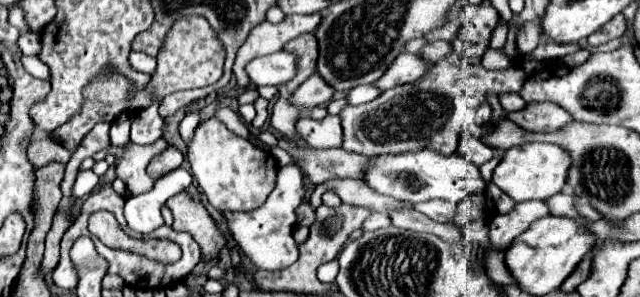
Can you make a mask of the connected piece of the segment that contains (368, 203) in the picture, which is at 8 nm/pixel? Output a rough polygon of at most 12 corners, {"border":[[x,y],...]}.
{"border":[[337,179],[315,188],[309,199],[314,209],[329,190],[343,203],[373,213],[411,207],[359,183]]}

